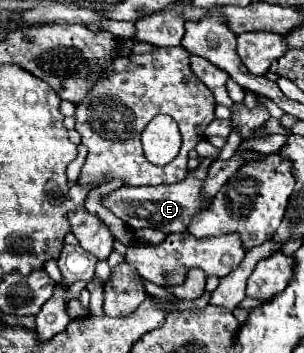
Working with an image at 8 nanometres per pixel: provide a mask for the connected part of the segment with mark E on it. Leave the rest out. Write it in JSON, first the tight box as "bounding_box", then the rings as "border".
{"bounding_box":[103,165,213,233],"border":[[[199,165],[187,173],[187,177],[173,185],[141,185],[141,187],[119,187],[103,199],[103,205],[123,219],[131,229],[159,229],[163,233],[187,231],[187,225],[199,211],[209,211],[213,199],[203,195],[203,183],[207,179],[207,165]]]}

